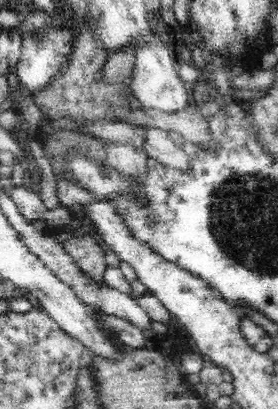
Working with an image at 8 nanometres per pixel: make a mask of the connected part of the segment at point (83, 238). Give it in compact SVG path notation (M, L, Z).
M83 234L78 238L71 237L63 247L84 274L96 282L103 280L104 272L109 266L101 243L93 240L90 235Z

